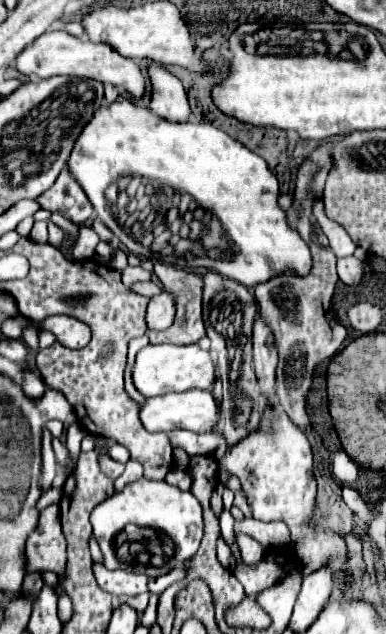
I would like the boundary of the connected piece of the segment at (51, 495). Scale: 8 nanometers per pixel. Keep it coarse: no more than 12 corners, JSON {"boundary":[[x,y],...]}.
{"boundary":[[56,487],[38,499],[38,509],[46,509],[48,505],[60,501],[62,491]]}

